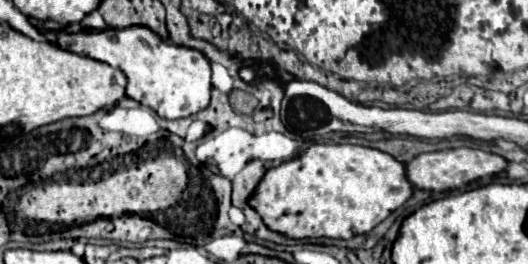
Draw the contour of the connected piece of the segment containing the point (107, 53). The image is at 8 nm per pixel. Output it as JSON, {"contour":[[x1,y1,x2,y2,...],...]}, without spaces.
{"contour":[[62,26,52,32,56,34,56,44,62,50,86,54,94,60,108,62,110,66,122,70,128,78,126,96,156,110,158,116,162,118,178,120,178,118,194,116,200,110,210,106,212,68,210,68,208,58,194,48,164,42,148,26,106,28,102,32,92,32,92,30,68,32]]}

